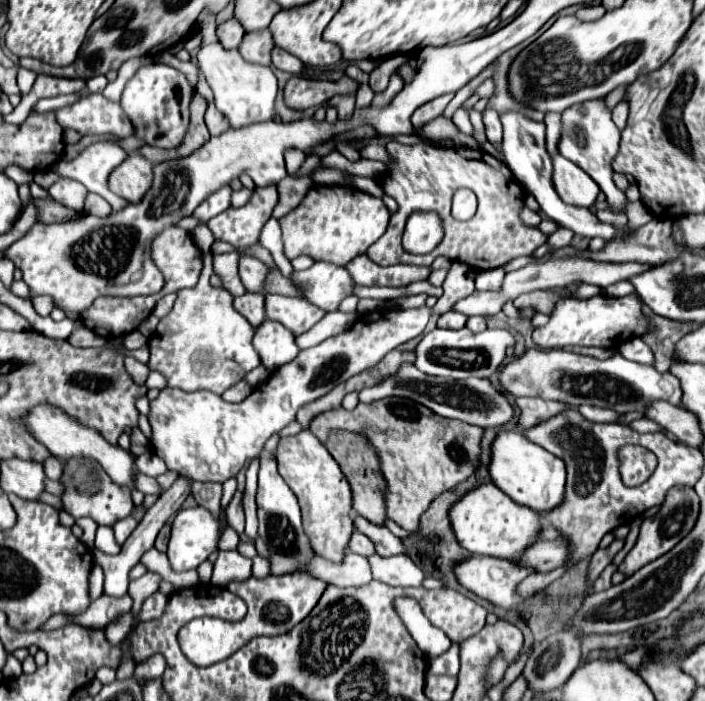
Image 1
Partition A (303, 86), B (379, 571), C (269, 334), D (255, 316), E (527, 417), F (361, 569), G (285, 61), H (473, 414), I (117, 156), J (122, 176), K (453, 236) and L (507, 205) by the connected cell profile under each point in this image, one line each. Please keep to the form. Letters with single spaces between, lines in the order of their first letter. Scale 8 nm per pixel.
A
B
C
D
E
F
G
H
I
J
K L

